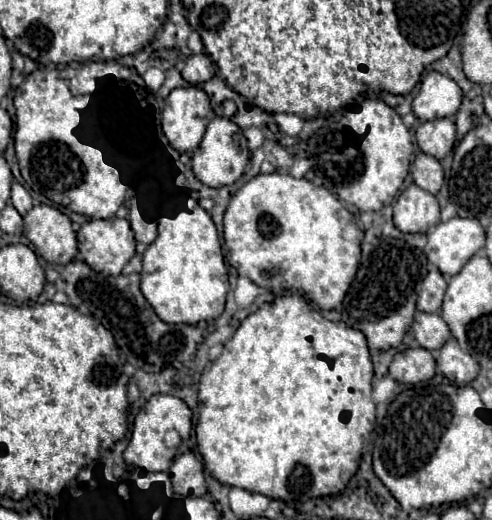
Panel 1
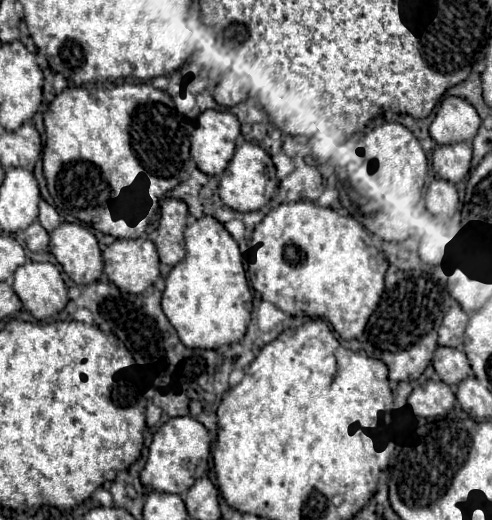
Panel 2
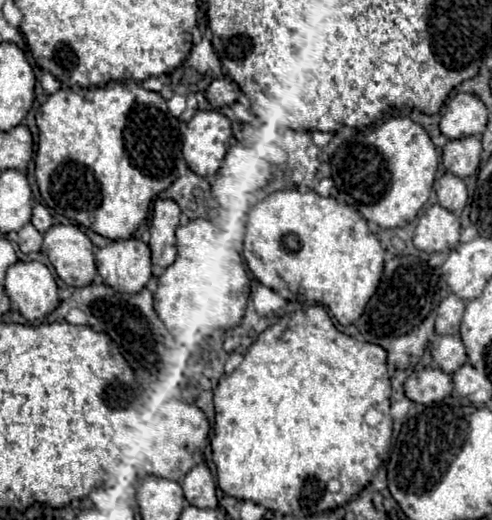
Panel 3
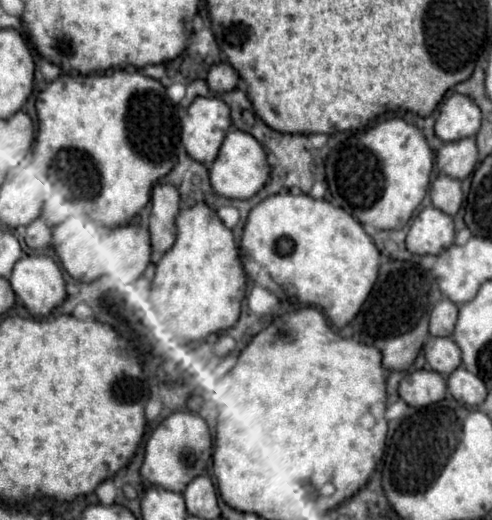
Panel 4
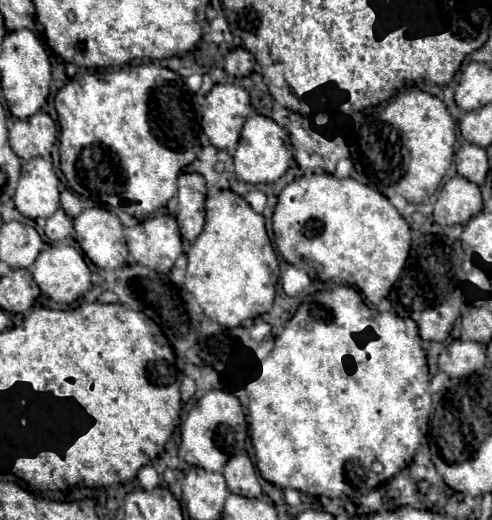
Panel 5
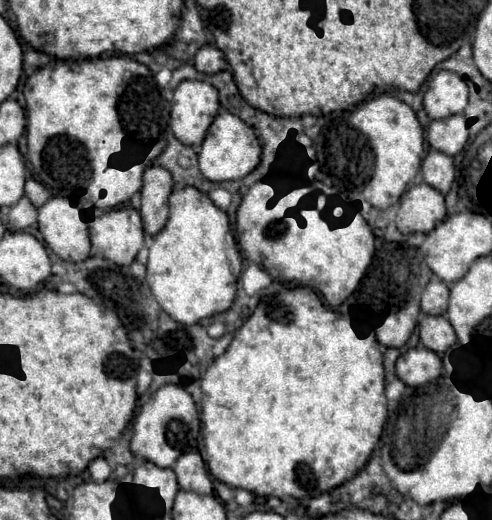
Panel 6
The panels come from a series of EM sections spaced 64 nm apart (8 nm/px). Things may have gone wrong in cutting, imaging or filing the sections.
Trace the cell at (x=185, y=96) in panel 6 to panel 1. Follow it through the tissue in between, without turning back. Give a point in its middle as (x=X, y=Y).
(x=185, y=119)

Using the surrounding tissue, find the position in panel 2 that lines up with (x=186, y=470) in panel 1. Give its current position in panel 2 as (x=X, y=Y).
(x=201, y=496)

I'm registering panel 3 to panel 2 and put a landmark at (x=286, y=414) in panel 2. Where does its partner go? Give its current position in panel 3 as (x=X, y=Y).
(x=283, y=401)

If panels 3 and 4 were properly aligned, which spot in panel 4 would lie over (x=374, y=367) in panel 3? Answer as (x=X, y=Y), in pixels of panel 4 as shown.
(x=367, y=371)

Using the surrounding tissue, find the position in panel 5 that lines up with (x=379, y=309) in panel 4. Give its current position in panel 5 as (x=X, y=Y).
(x=412, y=283)

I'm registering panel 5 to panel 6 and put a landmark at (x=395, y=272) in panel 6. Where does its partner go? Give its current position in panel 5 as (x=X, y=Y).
(x=435, y=264)

